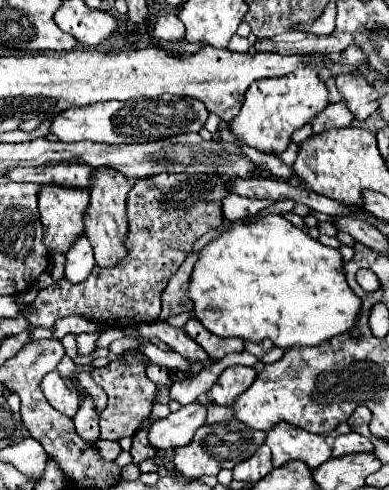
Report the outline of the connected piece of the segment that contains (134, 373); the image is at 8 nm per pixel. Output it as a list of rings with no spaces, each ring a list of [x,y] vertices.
[[[123,353],[123,363],[121,361],[113,361],[107,367],[95,369],[91,373],[95,383],[101,385],[105,389],[107,397],[109,397],[107,407],[103,409],[103,413],[99,417],[99,425],[101,425],[99,439],[119,441],[121,437],[135,435],[135,429],[139,429],[141,421],[149,417],[151,403],[155,399],[155,383],[151,383],[151,379],[145,375],[143,359],[145,359],[145,355]]]

